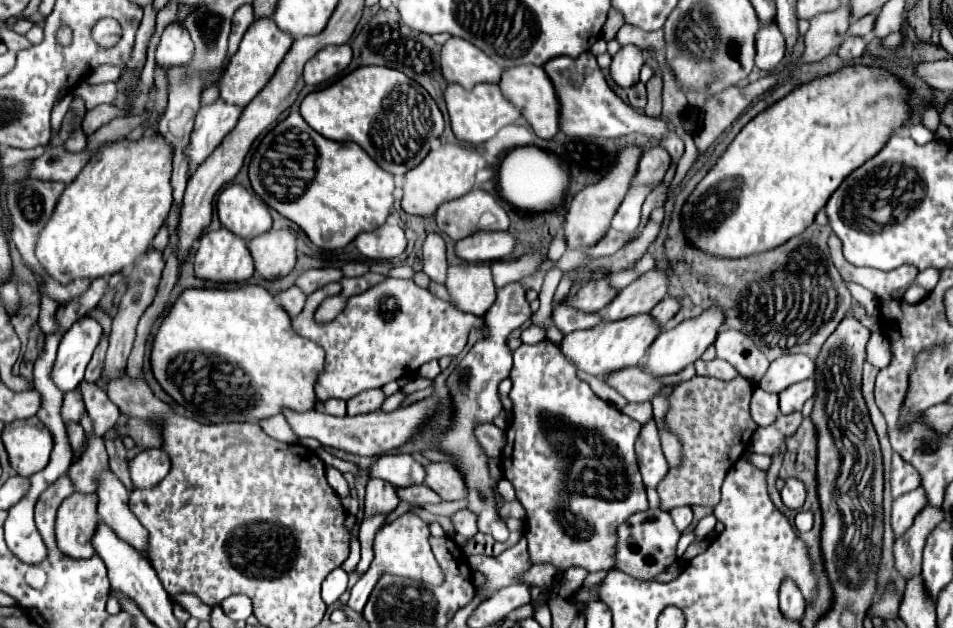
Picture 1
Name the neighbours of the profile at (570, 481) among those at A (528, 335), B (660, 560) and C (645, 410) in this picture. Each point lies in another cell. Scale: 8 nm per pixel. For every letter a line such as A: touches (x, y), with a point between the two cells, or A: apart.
A: touches (532, 343)
B: touches (616, 529)
C: touches (631, 417)

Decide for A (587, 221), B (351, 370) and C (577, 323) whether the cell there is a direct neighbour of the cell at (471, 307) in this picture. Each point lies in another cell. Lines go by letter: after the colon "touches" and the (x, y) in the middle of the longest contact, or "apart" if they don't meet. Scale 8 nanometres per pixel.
A: apart
B: touches (464, 311)
C: apart

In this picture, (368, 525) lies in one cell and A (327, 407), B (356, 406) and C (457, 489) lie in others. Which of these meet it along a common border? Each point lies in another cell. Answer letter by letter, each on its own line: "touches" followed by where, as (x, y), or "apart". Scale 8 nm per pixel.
A: apart
B: apart
C: apart

